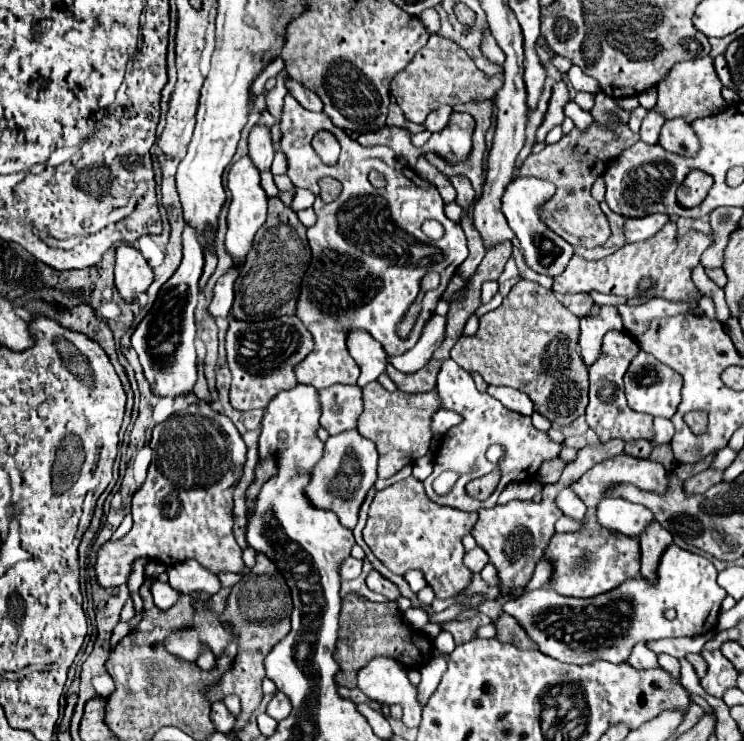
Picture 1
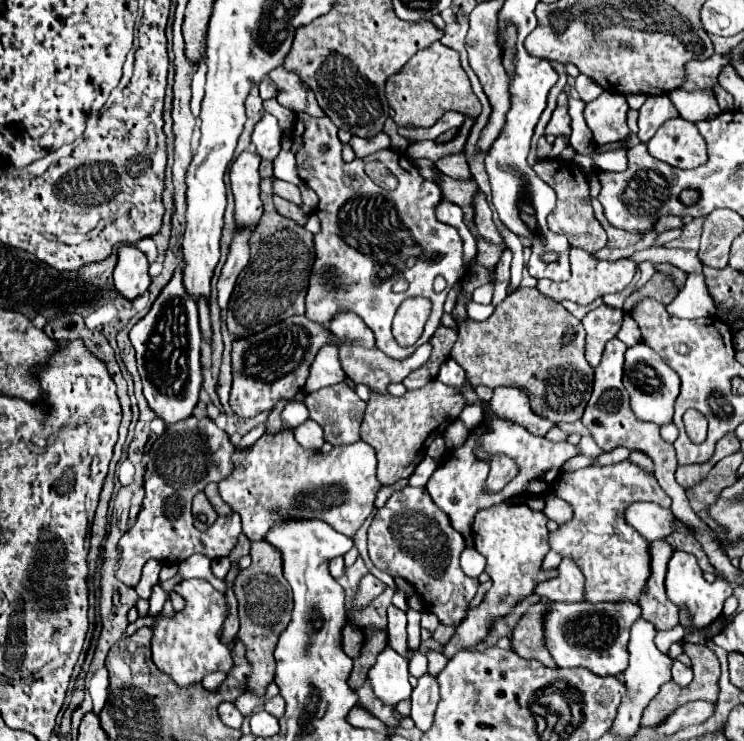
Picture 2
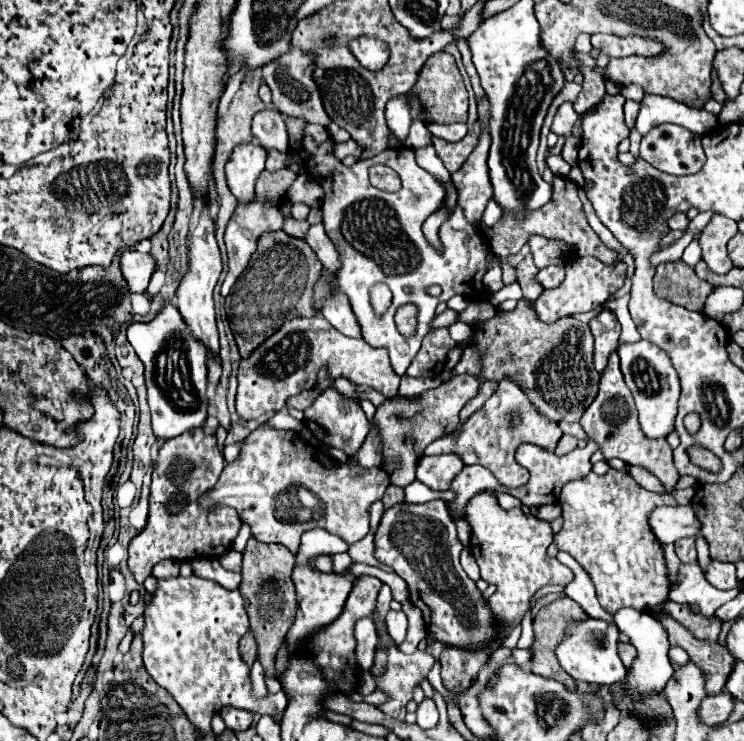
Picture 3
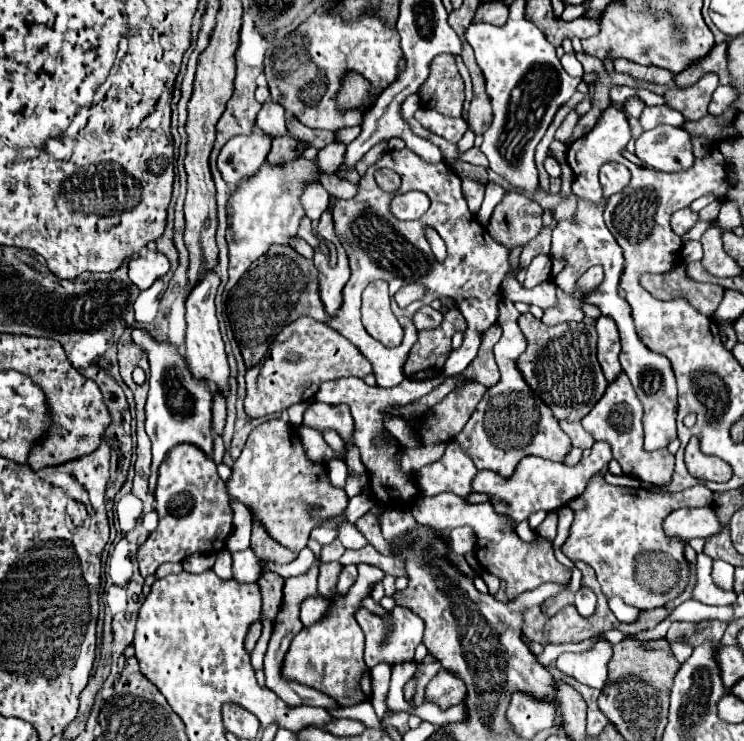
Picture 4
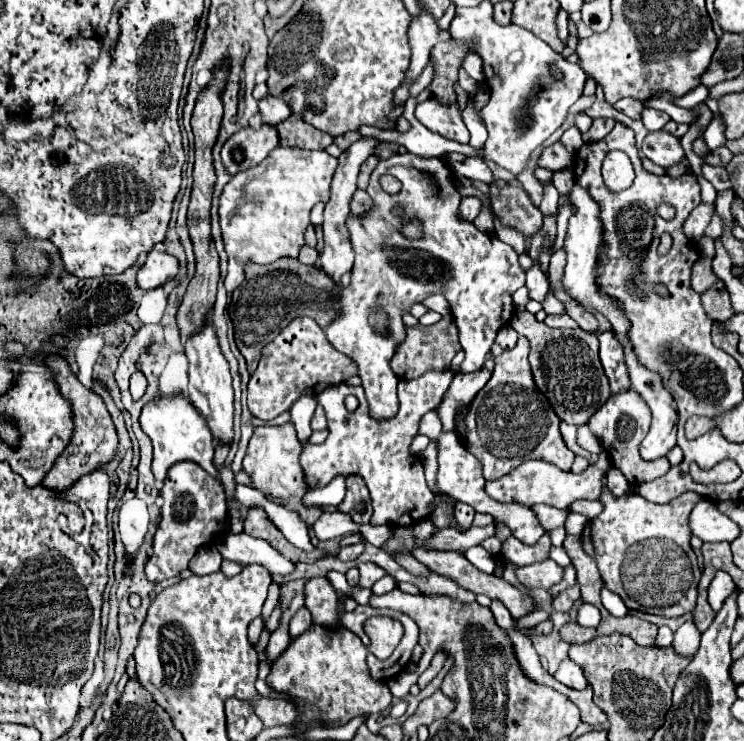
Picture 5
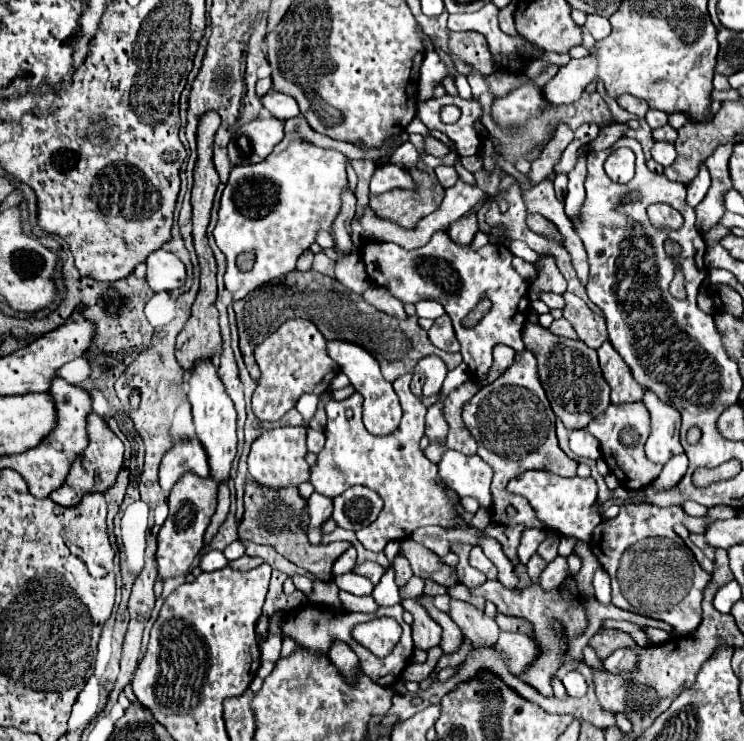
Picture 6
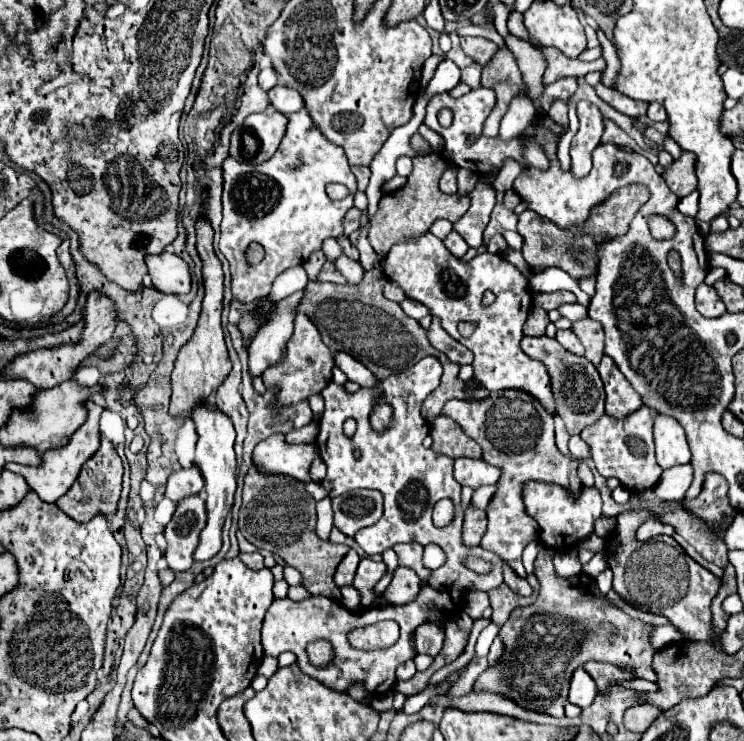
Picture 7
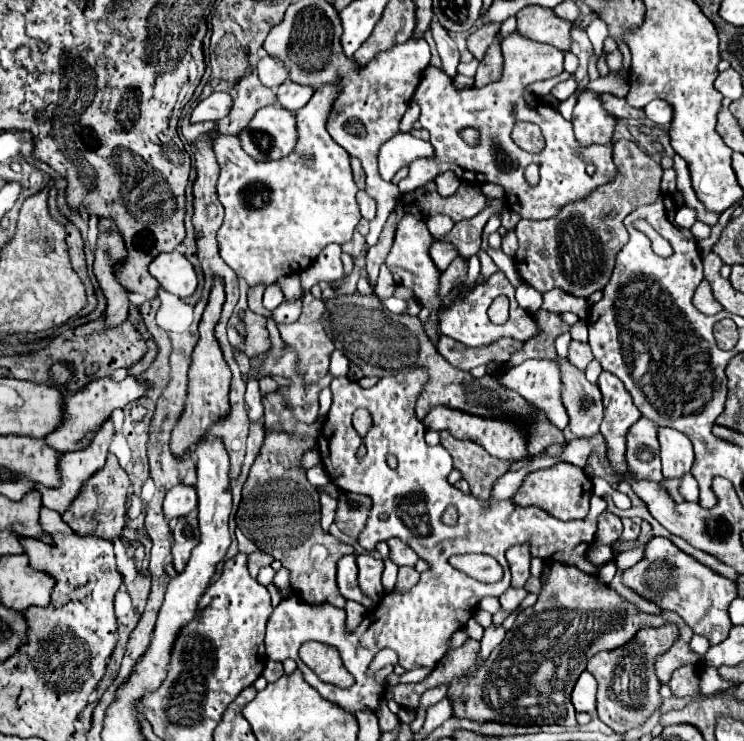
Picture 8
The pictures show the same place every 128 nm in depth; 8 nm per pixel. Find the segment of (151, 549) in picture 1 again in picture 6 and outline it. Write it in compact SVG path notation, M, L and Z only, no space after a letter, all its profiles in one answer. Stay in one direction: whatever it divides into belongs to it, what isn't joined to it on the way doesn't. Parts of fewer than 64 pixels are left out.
M192 472L184 474L182 480L170 492L170 514L158 534L158 574L162 578L184 576L204 546L204 532L210 524L212 514L216 512L216 482L212 478L200 478Z

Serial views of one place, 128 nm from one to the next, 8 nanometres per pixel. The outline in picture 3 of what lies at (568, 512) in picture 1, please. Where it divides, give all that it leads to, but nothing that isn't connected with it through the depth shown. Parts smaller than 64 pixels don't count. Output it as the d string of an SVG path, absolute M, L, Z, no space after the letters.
M548 504L548 506L542 506L538 512L536 512L536 518L542 518L546 522L552 522L554 518L558 518L562 514L562 508L560 504Z

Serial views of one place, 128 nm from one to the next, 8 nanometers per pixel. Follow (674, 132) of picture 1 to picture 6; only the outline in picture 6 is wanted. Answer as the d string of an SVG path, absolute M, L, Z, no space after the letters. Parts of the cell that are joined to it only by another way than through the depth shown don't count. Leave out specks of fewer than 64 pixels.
M656 142L652 146L652 158L662 164L662 166L670 166L676 158L676 148L674 144L668 144L668 142Z

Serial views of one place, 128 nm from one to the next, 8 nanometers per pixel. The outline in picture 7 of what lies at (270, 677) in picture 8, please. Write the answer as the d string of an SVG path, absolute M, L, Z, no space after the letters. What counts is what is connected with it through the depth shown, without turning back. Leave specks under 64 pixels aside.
M264 656L262 664L260 664L260 668L258 668L258 674L270 678L276 670L278 670L278 660L276 660L276 658L268 658L268 656Z

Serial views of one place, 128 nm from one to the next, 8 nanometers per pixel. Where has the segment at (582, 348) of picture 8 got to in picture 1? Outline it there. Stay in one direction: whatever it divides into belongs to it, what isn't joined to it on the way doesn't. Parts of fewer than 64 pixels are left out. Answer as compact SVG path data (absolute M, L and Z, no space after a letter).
M668 222L656 236L652 236L646 242L628 244L622 250L590 262L582 256L572 256L568 268L554 278L552 290L562 294L580 294L580 292L604 292L604 294L616 294L624 298L638 296L638 282L644 278L652 278L656 286L650 290L650 294L658 298L666 298L672 302L684 302L694 296L702 296L698 288L692 282L692 270L700 264L700 254L710 246L712 234L702 232L688 232L684 238L676 236L676 224Z

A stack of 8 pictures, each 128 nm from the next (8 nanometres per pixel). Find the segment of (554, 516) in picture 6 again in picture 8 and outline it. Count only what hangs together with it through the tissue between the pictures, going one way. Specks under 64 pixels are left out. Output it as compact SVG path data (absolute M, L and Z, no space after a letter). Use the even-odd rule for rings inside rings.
M414 368L410 372L400 372L396 376L382 378L372 388L362 388L358 382L346 376L334 378L330 384L334 400L324 430L318 438L318 446L322 464L330 480L340 490L364 494L372 500L372 510L368 514L366 528L358 536L360 546L376 546L376 542L396 536L428 564L428 570L420 574L420 582L414 588L406 592L386 592L378 608L368 612L362 624L352 634L348 634L344 628L344 610L334 608L330 604L310 606L298 602L296 596L282 600L280 606L274 608L274 614L270 616L266 628L266 656L278 662L286 658L296 660L298 670L304 674L304 680L312 688L316 688L322 698L330 700L332 704L354 716L360 710L378 712L384 694L384 678L392 674L394 666L384 666L374 674L366 674L366 668L382 648L394 650L398 654L398 664L404 670L414 670L420 666L432 670L448 654L452 634L466 626L466 622L474 614L478 600L484 596L498 598L510 588L510 568L504 556L508 548L528 544L530 554L536 558L554 560L564 566L576 566L586 574L598 574L598 568L588 560L588 552L574 550L580 544L594 542L598 516L606 510L606 500L600 496L592 496L590 514L586 520L560 522L536 506L522 508L514 504L514 500L488 500L484 506L484 502L474 498L472 494L456 490L446 480L454 469L452 456L442 446L428 446L424 442L426 428L414 414L418 394L422 392L426 380L428 374L424 368ZM362 406L368 408L374 418L374 424L364 440L360 440L360 436L352 428L352 414ZM362 444L366 446L366 456L358 458L358 448ZM388 454L394 454L398 458L396 470L388 468ZM450 504L454 504L458 510L456 526L446 526L442 522L442 514ZM382 512L388 514L386 522L378 518ZM472 552L496 558L504 568L504 578L496 584L482 584L450 564L450 556ZM308 640L316 640L338 650L344 668L354 676L354 684L350 688L338 688L322 682L298 658L298 648Z

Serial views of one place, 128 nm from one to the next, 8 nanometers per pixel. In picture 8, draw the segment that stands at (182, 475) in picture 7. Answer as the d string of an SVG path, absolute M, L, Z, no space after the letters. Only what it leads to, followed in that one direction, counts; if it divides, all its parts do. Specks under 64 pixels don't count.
M174 486L164 498L164 518L176 520L188 516L196 508L196 492L190 486Z

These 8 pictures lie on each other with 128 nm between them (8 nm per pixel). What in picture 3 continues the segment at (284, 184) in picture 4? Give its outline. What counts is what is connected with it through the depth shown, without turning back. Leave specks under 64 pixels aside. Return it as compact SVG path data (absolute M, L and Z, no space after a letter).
M254 198L252 202L248 204L238 204L238 208L234 210L234 216L230 218L228 226L226 226L226 248L228 248L228 276L222 284L222 296L228 296L230 288L234 286L234 282L238 280L238 276L246 270L256 246L258 246L258 240L260 240L260 234L264 232L276 232L276 230L282 230L284 226L284 212L282 212L282 202L280 200L278 204L262 204L258 198Z

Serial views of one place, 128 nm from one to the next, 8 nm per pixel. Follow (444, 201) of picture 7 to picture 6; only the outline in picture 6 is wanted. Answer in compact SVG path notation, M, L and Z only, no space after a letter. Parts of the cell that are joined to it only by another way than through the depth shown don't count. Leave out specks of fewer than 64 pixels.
M422 160L412 168L412 176L418 184L414 190L394 188L380 196L370 196L370 208L378 218L396 222L406 230L416 228L416 222L422 220L422 216L434 212L444 196L444 188L434 176L434 168L428 168Z

